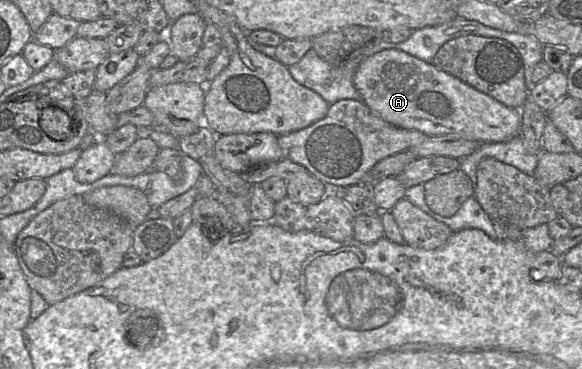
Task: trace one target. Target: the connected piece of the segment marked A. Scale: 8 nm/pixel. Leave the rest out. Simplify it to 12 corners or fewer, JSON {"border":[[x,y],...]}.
{"border":[[401,50],[353,84],[385,122],[428,136],[507,142],[509,108]]}

